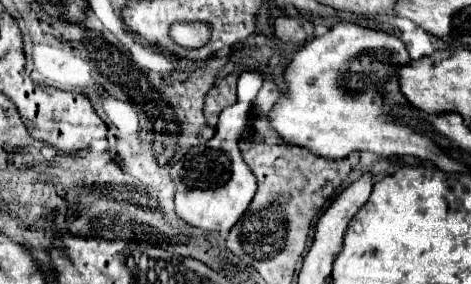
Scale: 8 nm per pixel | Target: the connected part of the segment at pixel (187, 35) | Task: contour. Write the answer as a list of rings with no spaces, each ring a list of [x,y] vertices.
[[[173,24],[171,38],[183,48],[199,48],[207,44],[211,30],[207,24]]]

